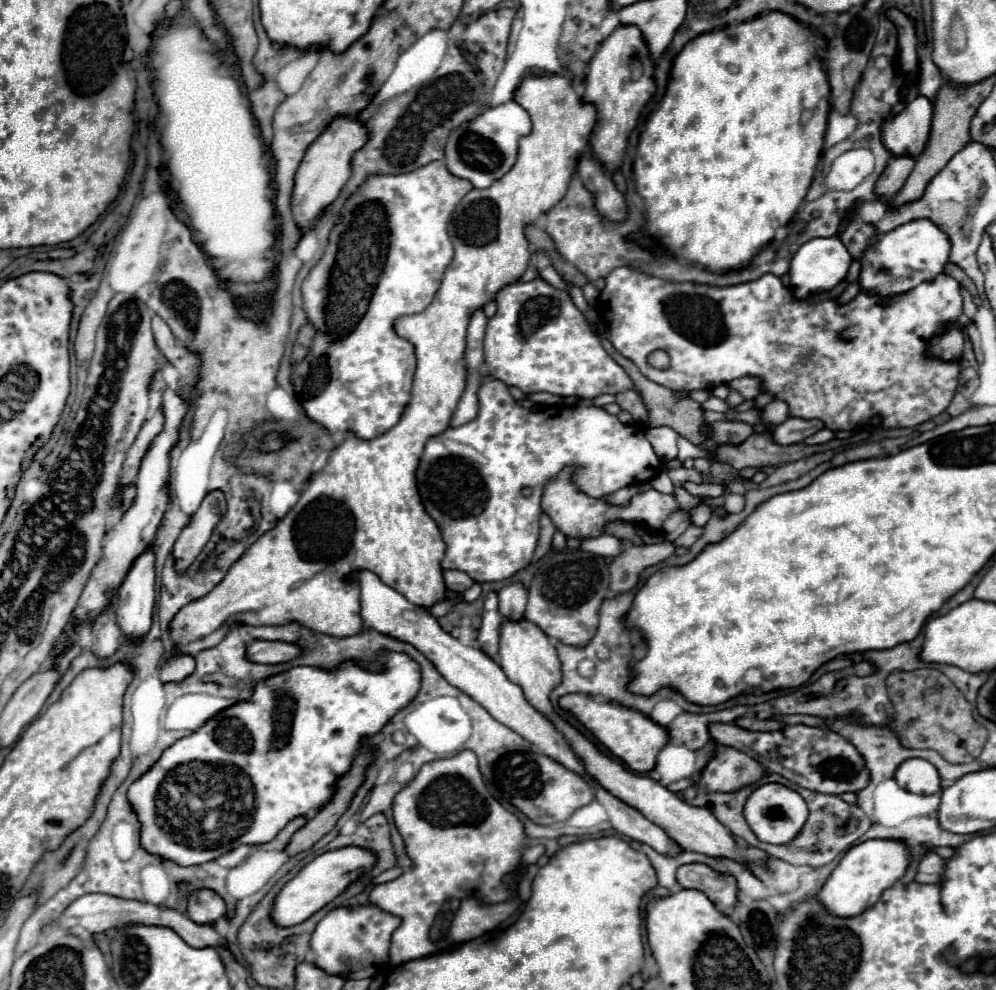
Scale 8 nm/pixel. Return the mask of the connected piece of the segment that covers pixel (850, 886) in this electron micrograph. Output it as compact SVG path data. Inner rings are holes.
M865 840L847 850L817 896L835 916L861 914L879 900L883 890L891 888L897 880L903 878L909 866L909 858L909 846L903 840Z

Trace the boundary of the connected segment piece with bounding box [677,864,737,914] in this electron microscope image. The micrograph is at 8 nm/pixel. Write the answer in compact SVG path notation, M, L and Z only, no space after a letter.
M685 864L677 870L677 882L687 890L701 890L723 914L737 904L735 878L713 872L703 864Z

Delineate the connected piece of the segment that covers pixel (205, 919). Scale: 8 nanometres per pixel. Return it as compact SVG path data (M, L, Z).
M197 890L189 894L187 916L199 926L211 926L219 918L227 918L227 908L223 898L213 890Z

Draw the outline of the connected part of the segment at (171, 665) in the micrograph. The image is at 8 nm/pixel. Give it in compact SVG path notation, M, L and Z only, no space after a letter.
M171 656L161 664L161 682L169 684L169 682L181 682L185 680L189 674L193 674L195 670L195 660L193 656Z

